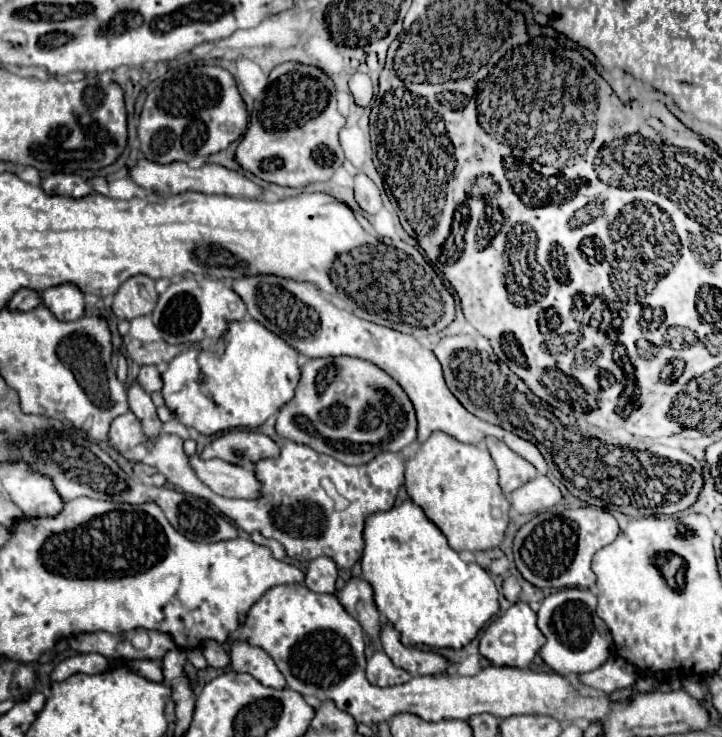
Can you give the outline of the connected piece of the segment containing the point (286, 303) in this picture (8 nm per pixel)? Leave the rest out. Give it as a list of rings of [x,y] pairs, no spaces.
[[[259,276],[259,278],[239,278],[233,282],[233,290],[241,296],[241,300],[247,306],[247,312],[253,320],[261,322],[267,330],[275,332],[279,338],[283,338],[287,344],[291,344],[299,354],[307,358],[323,358],[323,356],[357,356],[363,360],[373,362],[381,370],[385,370],[409,396],[409,400],[415,406],[417,412],[417,442],[427,440],[433,432],[445,432],[451,438],[465,442],[465,444],[479,444],[487,436],[495,436],[503,440],[511,450],[515,450],[519,456],[529,460],[539,474],[547,474],[547,462],[541,456],[539,448],[531,444],[529,440],[523,440],[515,436],[513,432],[507,432],[499,426],[493,426],[485,420],[479,420],[477,416],[471,416],[459,404],[459,400],[449,392],[441,364],[435,358],[435,354],[427,348],[423,348],[413,336],[401,334],[393,328],[385,328],[379,324],[373,324],[369,320],[357,318],[355,314],[347,310],[339,310],[331,302],[327,302],[319,288],[309,282],[295,282],[295,280],[283,280],[277,276]]]

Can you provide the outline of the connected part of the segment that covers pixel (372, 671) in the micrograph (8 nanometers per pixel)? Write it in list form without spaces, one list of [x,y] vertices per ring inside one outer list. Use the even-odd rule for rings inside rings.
[[[375,652],[367,662],[367,680],[375,686],[393,686],[411,680],[411,674],[395,666],[385,652]]]

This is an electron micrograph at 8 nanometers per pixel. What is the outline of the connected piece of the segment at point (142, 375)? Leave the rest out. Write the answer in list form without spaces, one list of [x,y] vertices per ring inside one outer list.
[[[141,366],[135,382],[137,382],[139,386],[143,386],[143,390],[145,390],[147,394],[153,394],[153,392],[161,390],[161,386],[163,386],[161,374],[159,374],[157,366]]]

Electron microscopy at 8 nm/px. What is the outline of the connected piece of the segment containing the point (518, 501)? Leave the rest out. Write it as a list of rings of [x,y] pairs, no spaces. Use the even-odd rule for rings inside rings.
[[[537,476],[511,494],[511,506],[519,514],[547,512],[559,500],[561,490],[547,476]]]

